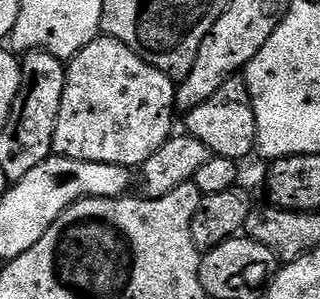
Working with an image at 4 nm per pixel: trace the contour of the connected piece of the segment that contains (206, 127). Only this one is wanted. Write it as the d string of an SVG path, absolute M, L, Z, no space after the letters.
M243 75L230 77L218 90L218 94L214 94L214 98L206 98L202 106L186 113L186 120L188 120L187 135L198 138L211 155L244 162L248 155L256 152L258 122L254 118L252 95Z

